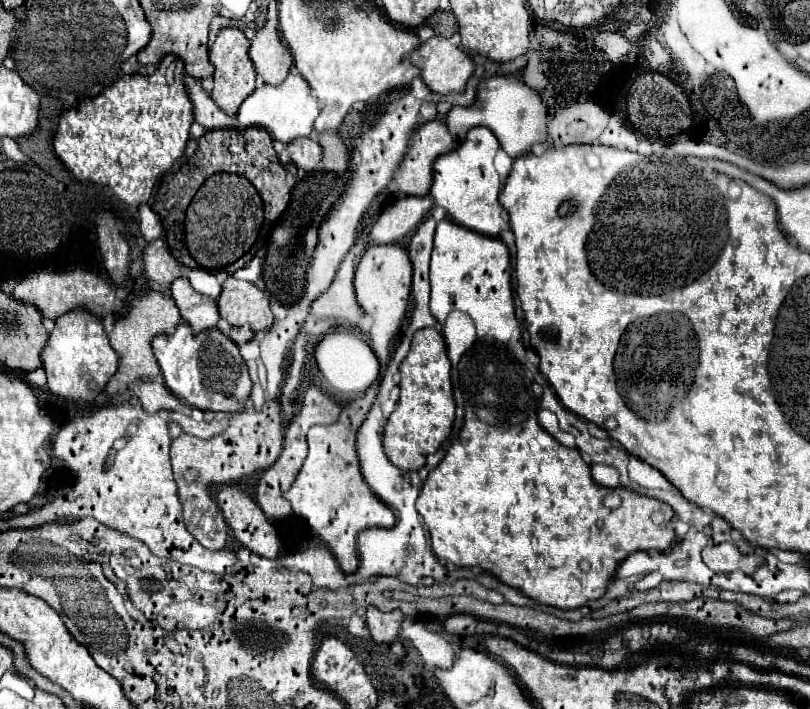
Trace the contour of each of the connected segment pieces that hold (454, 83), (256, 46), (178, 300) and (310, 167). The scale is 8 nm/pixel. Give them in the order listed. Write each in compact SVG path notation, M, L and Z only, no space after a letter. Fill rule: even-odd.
M445 37L423 41L409 55L409 61L421 69L423 83L439 95L465 91L465 83L475 69L471 57Z
M269 13L267 25L257 31L249 47L249 57L263 83L277 85L285 81L289 67L293 65L293 57L289 55L289 49L281 43L277 13Z
M179 277L171 285L171 297L175 305L181 311L181 319L185 319L193 333L199 335L201 331L215 329L219 321L219 311L217 311L217 301L197 293L187 277Z
M295 139L281 153L281 163L295 163L303 171L315 171L321 163L321 145L315 139Z

